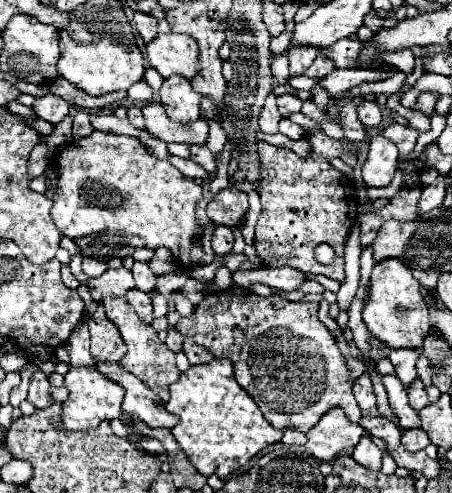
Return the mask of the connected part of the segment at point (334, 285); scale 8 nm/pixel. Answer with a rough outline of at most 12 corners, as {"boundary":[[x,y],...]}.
{"boundary":[[311,273],[305,275],[308,280],[316,280],[326,290],[335,294],[341,283],[323,275]]}

